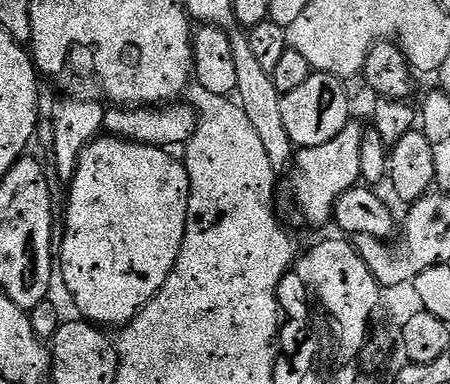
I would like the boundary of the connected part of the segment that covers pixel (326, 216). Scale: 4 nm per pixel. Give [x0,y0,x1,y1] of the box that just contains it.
[291,122,365,224]

